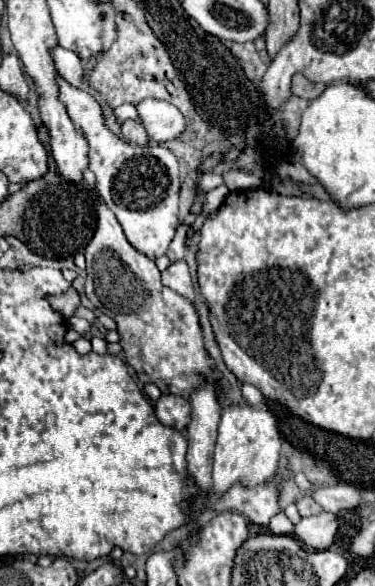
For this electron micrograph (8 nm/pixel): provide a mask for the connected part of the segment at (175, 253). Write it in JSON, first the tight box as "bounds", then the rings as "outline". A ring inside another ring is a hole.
{"bounds":[167,218,191,262],"outline":[[[185,218],[185,220],[183,220],[183,226],[179,226],[179,230],[177,230],[177,234],[175,234],[175,238],[173,238],[171,246],[169,246],[167,258],[169,258],[171,262],[177,262],[177,260],[183,258],[183,252],[185,252],[183,240],[185,240],[185,232],[187,232],[187,226],[189,226],[189,224],[191,224],[191,222]]]}

